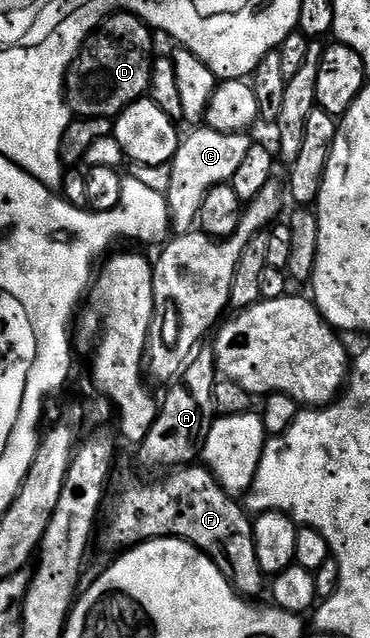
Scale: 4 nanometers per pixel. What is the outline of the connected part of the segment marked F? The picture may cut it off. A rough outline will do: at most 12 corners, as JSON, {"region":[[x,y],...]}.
{"region":[[204,464],[122,484],[105,526],[121,552],[198,546],[253,600],[267,578],[246,507]]}

